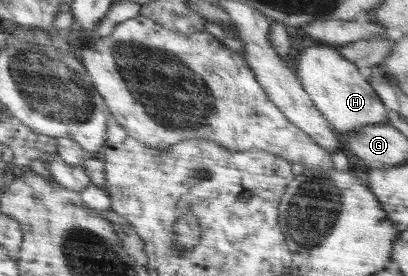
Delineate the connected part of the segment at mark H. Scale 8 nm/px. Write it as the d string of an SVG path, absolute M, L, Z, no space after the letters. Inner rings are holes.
M309 46L300 50L297 76L314 106L338 133L352 134L368 124L389 123L388 112L374 87L360 75L358 67L337 52L336 46Z

